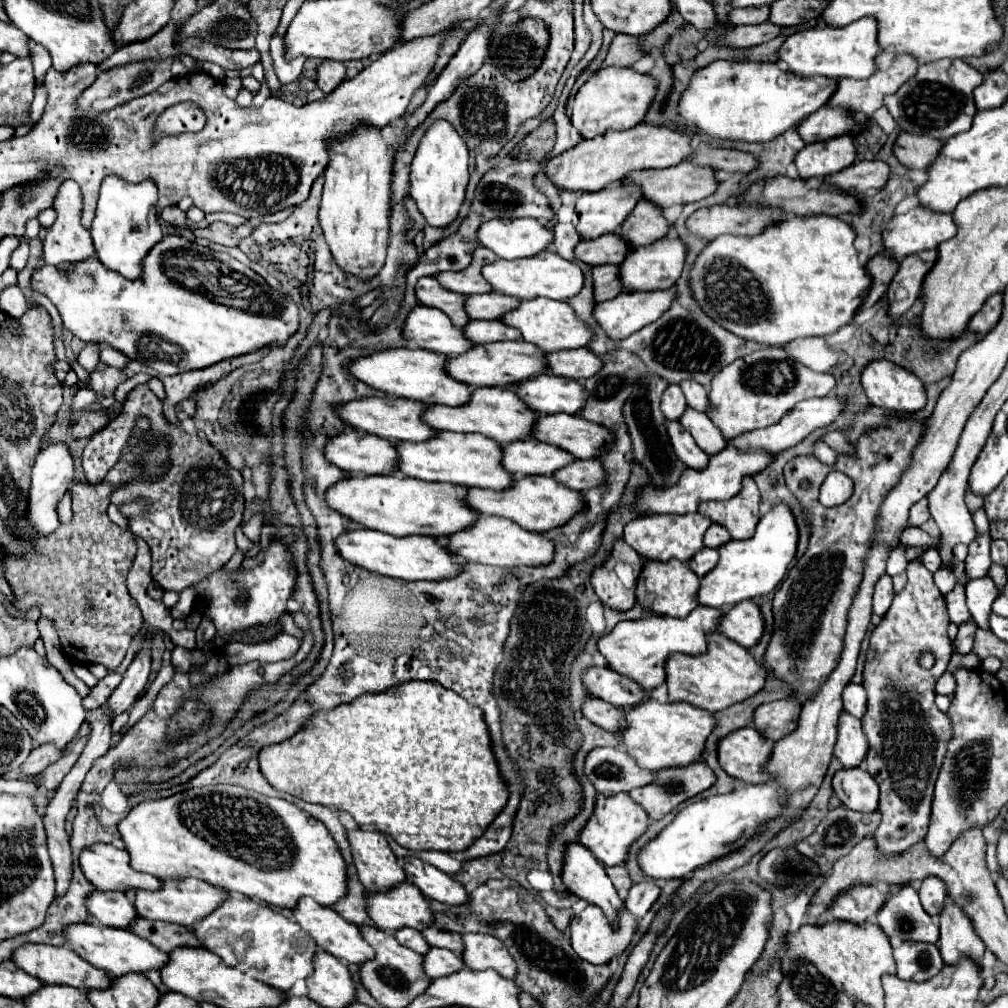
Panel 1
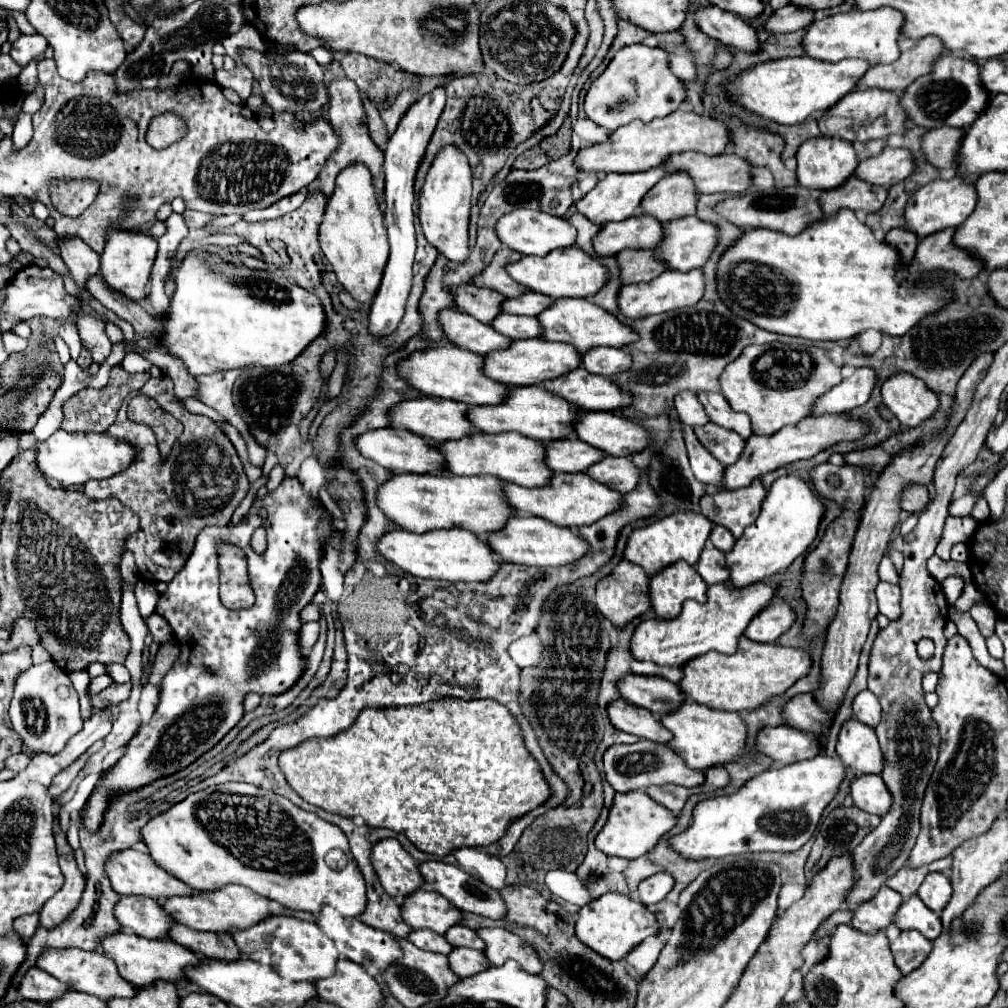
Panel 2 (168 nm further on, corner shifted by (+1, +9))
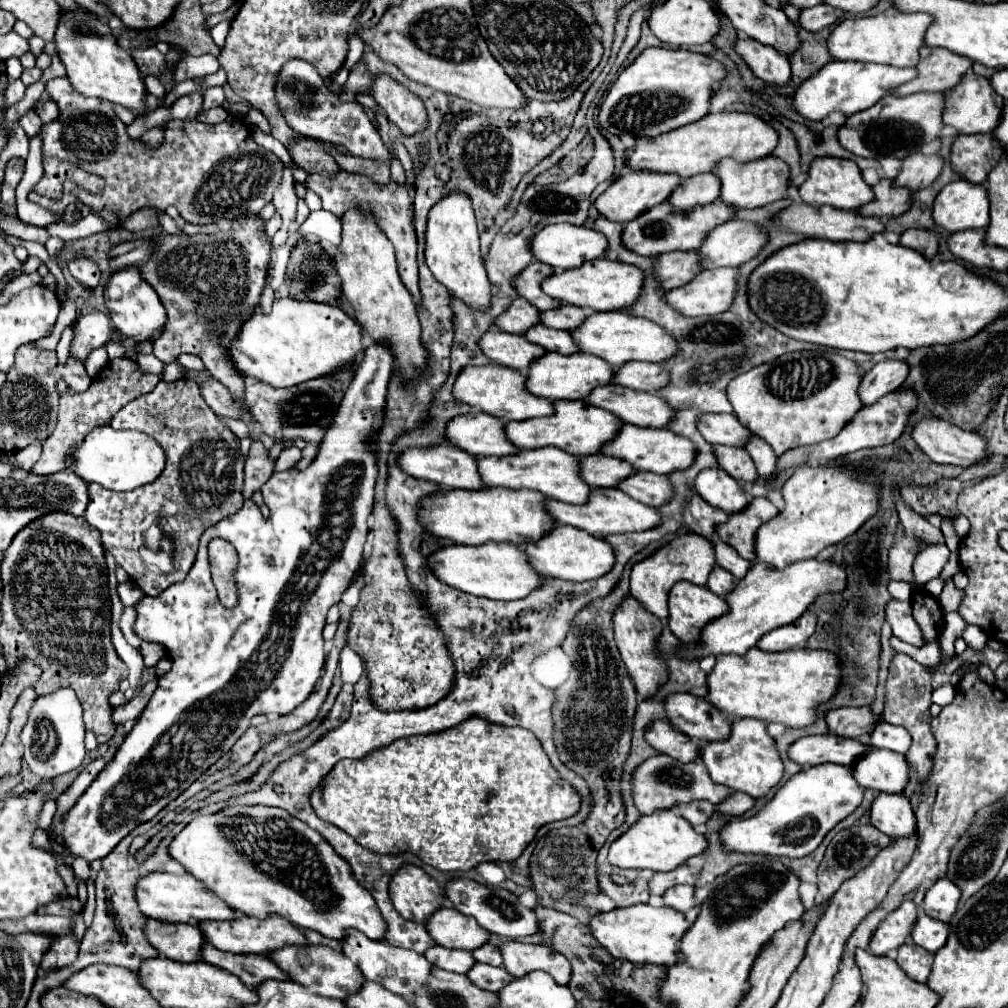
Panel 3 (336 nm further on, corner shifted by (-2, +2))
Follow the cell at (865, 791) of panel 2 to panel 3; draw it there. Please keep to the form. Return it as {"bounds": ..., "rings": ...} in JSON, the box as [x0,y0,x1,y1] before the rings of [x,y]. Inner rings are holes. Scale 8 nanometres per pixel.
{"bounds":[870,794,916,838],"rings":[[[878,794],[870,820],[872,826],[890,838],[910,838],[916,834],[916,816],[904,794]]]}

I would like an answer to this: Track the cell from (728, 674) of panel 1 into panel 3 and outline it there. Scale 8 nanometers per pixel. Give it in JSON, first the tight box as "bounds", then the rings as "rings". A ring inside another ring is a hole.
{"bounds":[708,648,842,728],"rings":[[[794,648],[788,652],[748,650],[746,656],[718,656],[708,676],[708,700],[730,718],[756,718],[806,728],[816,722],[816,708],[832,700],[842,682],[840,660],[828,650]]]}

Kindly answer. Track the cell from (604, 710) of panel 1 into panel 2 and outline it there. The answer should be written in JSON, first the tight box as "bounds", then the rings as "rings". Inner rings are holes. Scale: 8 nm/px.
{"bounds":[607,699,669,743],"rings":[[[617,699],[607,705],[607,715],[611,725],[619,731],[633,733],[637,737],[657,743],[665,743],[665,739],[669,739],[669,731],[665,731],[665,727],[657,723],[655,715],[649,709],[641,709],[633,703]]]}

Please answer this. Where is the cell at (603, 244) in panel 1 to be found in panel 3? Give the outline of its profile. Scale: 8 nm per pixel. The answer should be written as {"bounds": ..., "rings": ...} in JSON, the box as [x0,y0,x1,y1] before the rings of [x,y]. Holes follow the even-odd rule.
{"bounds":[622,202,736,256],"rings":[[[662,202],[660,206],[654,206],[652,210],[644,212],[640,218],[628,222],[622,232],[622,244],[642,256],[660,256],[668,252],[678,252],[678,250],[698,250],[706,234],[712,232],[716,226],[732,220],[736,214],[736,206],[724,204],[724,202],[712,202],[706,206],[696,206],[690,212],[680,212],[672,208],[670,202]]]}

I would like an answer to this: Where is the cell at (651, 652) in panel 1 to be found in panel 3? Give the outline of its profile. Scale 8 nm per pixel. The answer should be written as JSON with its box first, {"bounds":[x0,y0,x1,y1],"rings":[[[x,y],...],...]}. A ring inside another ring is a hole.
{"bounds":[686,560,846,658],"rings":[[[804,560],[804,562],[794,562],[792,566],[786,566],[784,570],[778,570],[774,566],[768,566],[764,562],[754,562],[754,566],[750,568],[750,572],[746,574],[746,578],[742,578],[738,582],[738,588],[732,590],[732,594],[728,594],[726,602],[730,606],[730,612],[724,614],[722,618],[716,618],[714,622],[710,622],[704,630],[702,630],[702,644],[698,644],[698,648],[688,646],[688,654],[686,658],[692,658],[694,654],[698,656],[708,656],[708,654],[746,654],[752,646],[756,646],[756,642],[770,630],[786,626],[786,624],[794,624],[806,610],[808,606],[814,604],[814,600],[826,592],[842,592],[846,588],[846,570],[842,566],[838,566],[832,560]]]}

